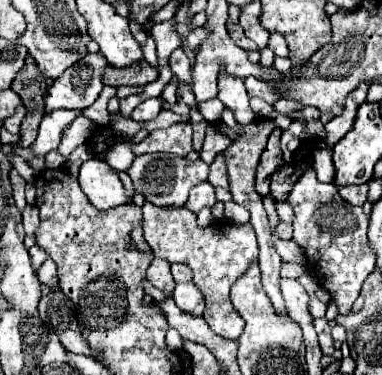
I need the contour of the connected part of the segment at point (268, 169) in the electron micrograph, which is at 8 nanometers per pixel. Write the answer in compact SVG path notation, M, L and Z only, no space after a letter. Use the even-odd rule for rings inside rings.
M275 128L273 134L269 136L269 142L261 154L261 160L259 160L259 166L257 166L257 182L255 182L255 190L261 194L261 196L267 196L269 194L269 182L271 182L271 174L281 168L283 164L283 154L281 154L281 148L279 148L279 138L281 138L281 130Z

